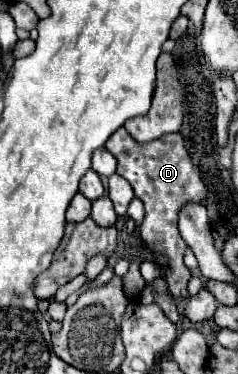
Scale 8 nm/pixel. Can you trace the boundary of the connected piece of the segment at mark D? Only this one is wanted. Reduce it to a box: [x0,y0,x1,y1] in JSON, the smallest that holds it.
[104,127,206,297]

